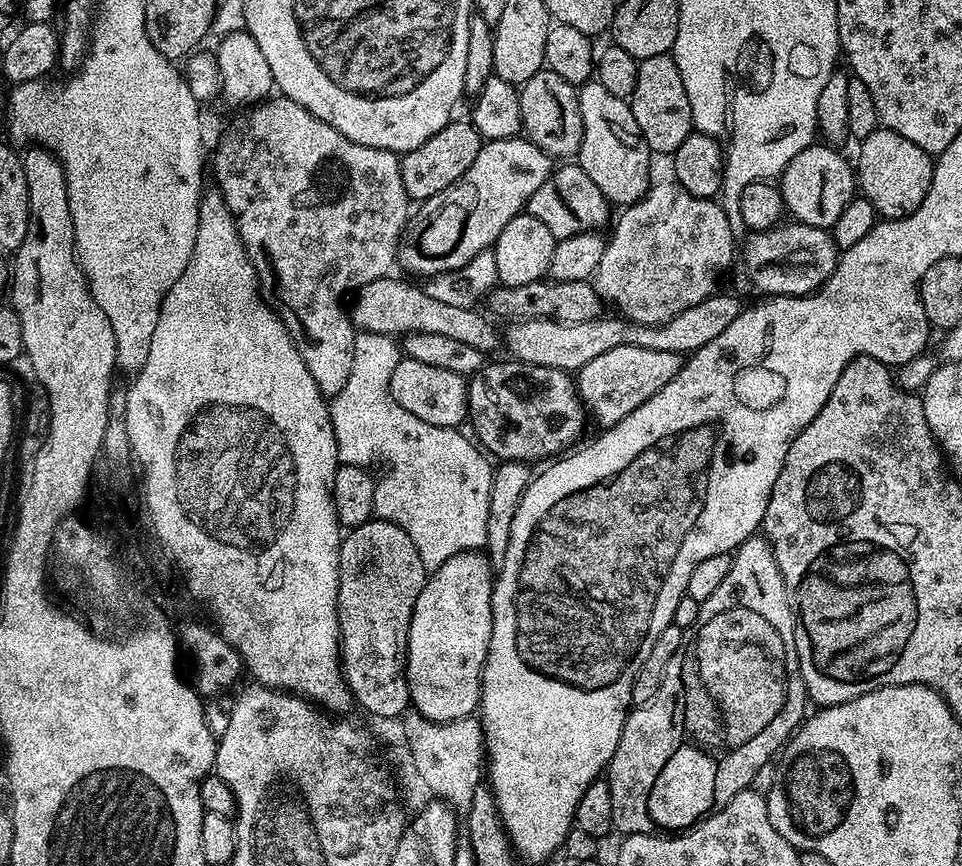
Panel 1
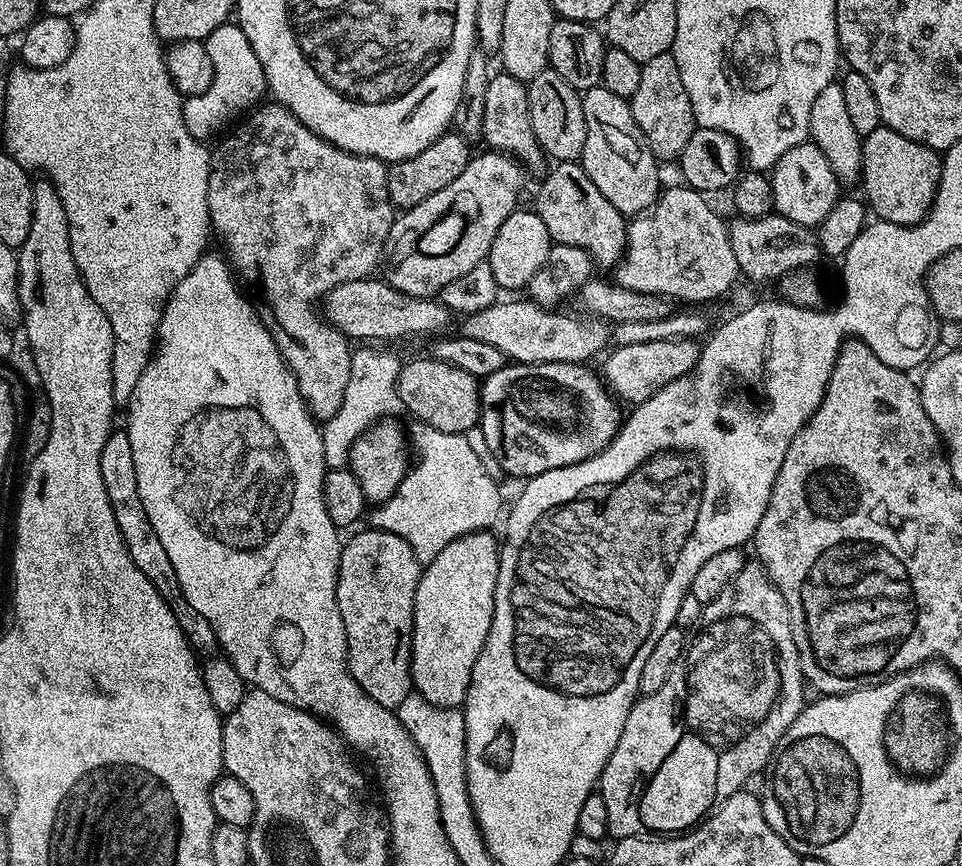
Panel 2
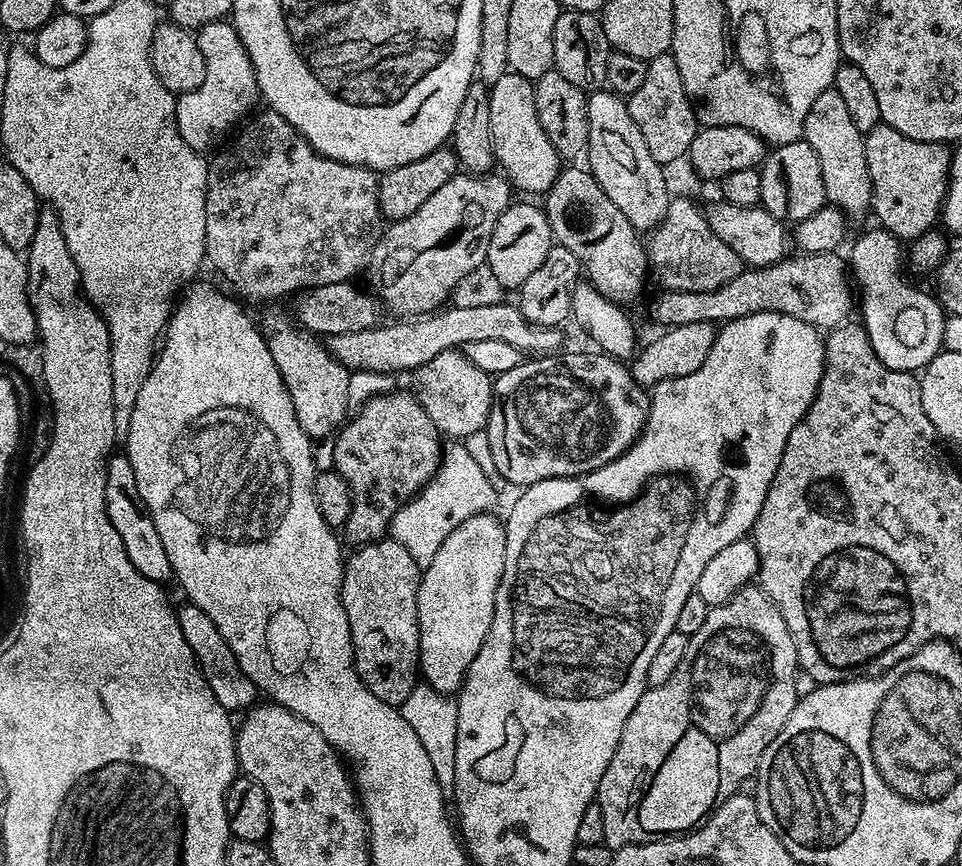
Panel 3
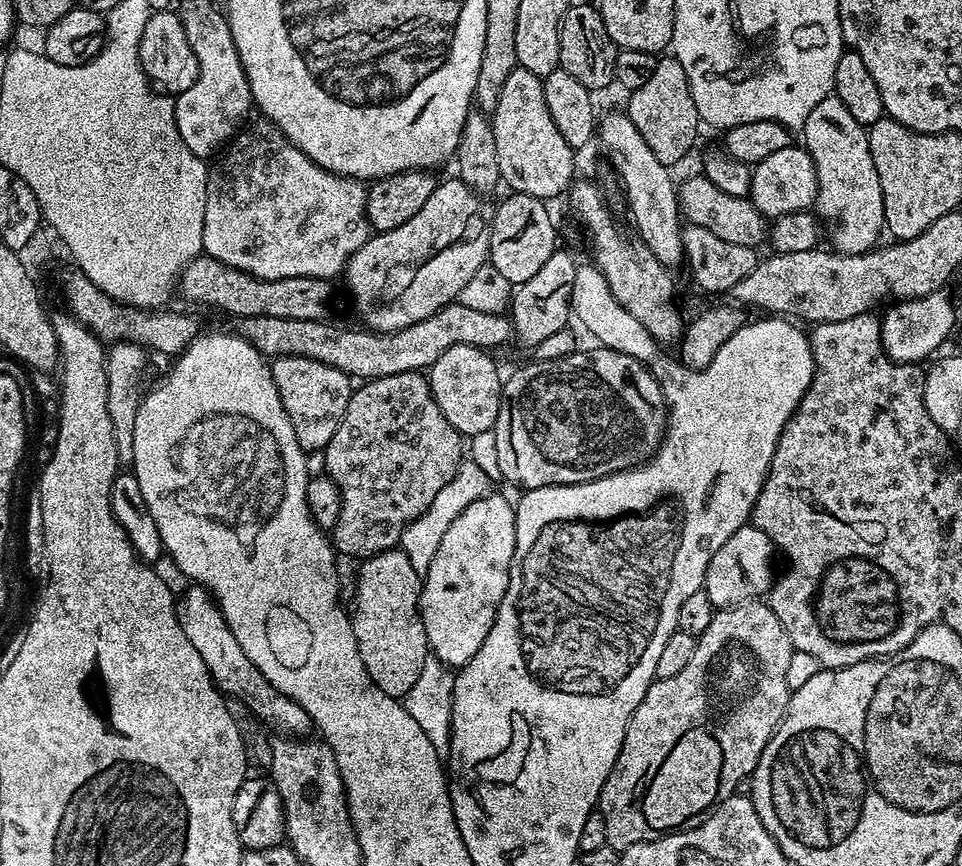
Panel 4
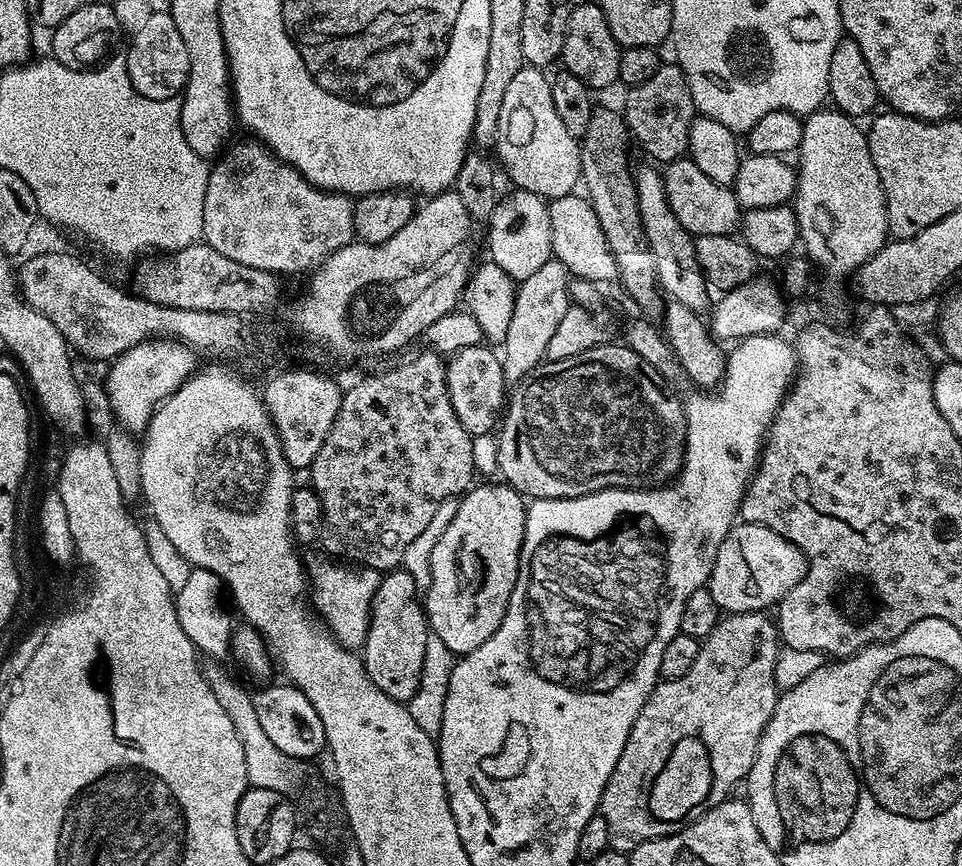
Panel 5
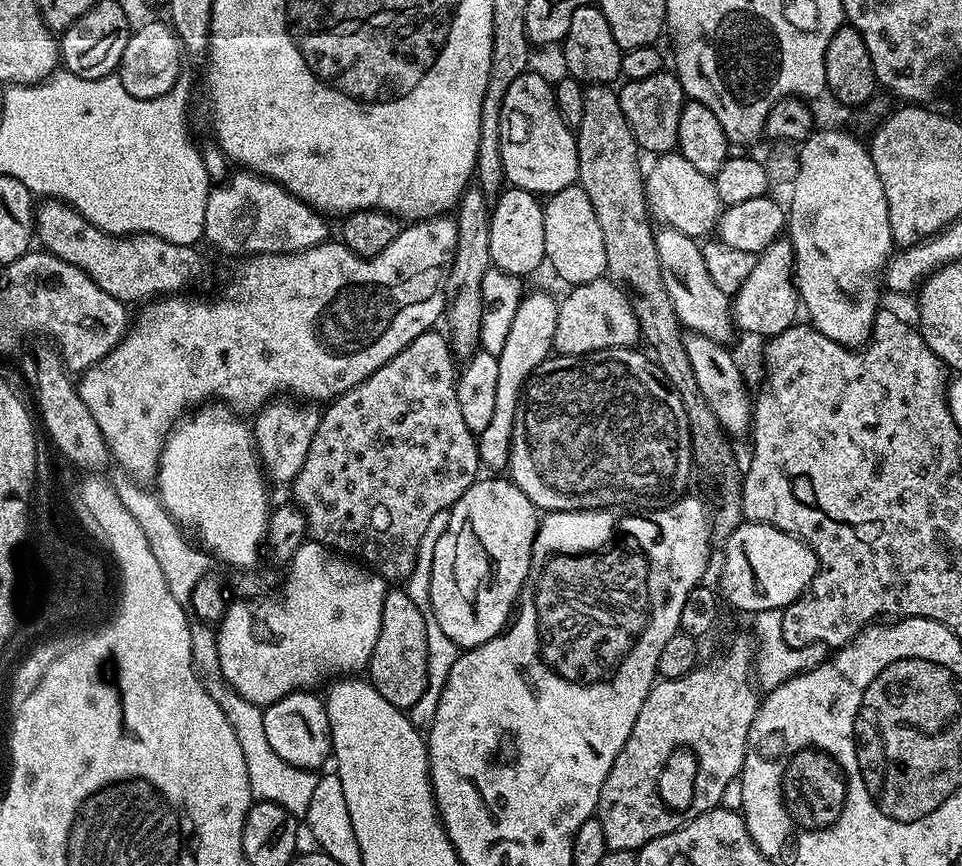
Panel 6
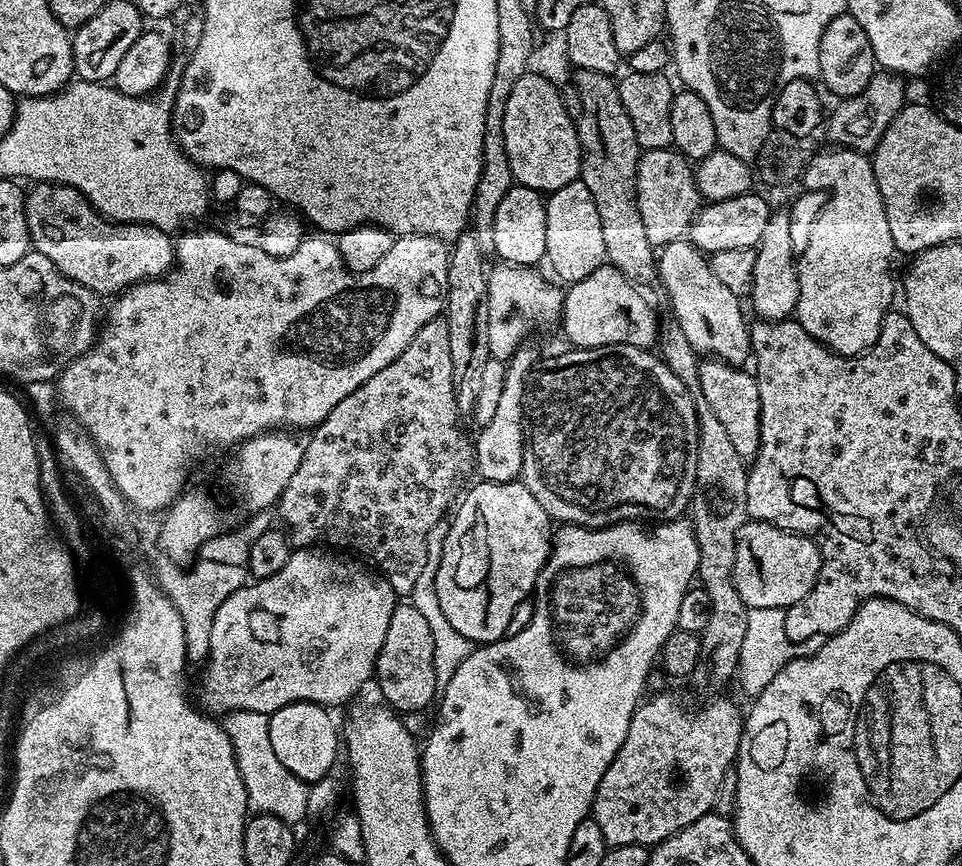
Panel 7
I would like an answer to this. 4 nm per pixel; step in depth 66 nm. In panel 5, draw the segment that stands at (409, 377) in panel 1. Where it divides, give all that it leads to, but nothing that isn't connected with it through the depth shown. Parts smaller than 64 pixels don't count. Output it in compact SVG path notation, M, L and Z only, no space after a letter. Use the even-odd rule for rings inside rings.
M487 343L466 346L451 353L446 360L446 386L450 394L450 406L454 406L454 414L458 414L458 422L466 426L466 430L473 438L486 435L492 427L493 431L506 407L504 362L491 350L493 351Z

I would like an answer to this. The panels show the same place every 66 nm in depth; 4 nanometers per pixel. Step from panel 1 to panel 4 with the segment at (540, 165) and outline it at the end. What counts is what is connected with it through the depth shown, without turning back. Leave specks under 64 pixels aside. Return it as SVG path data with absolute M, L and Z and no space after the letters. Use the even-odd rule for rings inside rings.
M452 178L452 180L446 181L445 184L444 181L437 183L434 194L430 194L430 198L426 198L426 203L422 205L422 210L418 210L418 214L414 214L414 218L410 218L410 222L402 222L402 226L398 226L398 230L369 235L366 243L349 258L348 265L344 267L342 273L342 280L348 283L348 292L352 295L352 308L360 315L360 320L364 323L361 325L367 331L397 332L414 322L422 322L426 318L430 318L430 314L442 310L459 297L462 286L466 286L466 282L470 282L470 277L474 275L474 270L478 270L478 266L482 266L488 260L489 225L486 223L486 212L484 216L484 208L480 205L480 200L481 197L473 192L471 188L467 188L458 178Z

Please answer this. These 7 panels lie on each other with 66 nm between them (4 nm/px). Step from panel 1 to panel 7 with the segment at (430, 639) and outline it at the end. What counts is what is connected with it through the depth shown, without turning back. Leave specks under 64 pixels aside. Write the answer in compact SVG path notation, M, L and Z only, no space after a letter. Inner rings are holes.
M480 480L462 500L463 496L455 505L456 517L448 524L448 533L442 546L442 558L436 575L438 606L442 606L442 614L446 614L450 626L454 626L454 630L458 630L462 638L471 640L476 646L492 644L495 640L504 639L513 627L512 615L515 614L516 607L523 602L527 592L529 595L535 589L536 579L552 551L554 524L546 510L538 506L538 498L530 494L526 485L515 480Z

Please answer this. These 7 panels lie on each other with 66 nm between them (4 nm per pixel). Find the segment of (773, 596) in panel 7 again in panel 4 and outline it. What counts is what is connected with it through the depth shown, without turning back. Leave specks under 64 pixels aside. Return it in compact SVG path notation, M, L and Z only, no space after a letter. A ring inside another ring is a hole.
M745 526L734 530L730 538L719 548L718 554L710 558L702 591L710 598L716 609L734 608L747 600L763 597L774 583L772 574L772 539L762 530Z

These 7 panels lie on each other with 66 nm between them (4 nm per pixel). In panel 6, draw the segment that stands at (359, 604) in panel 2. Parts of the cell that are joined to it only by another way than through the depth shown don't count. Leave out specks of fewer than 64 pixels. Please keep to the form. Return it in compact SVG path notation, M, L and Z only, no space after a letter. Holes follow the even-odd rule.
M393 587L386 594L382 606L382 630L378 630L378 642L366 672L378 694L382 694L382 698L386 698L386 702L395 708L411 710L414 702L418 702L426 690L426 622L403 587Z

